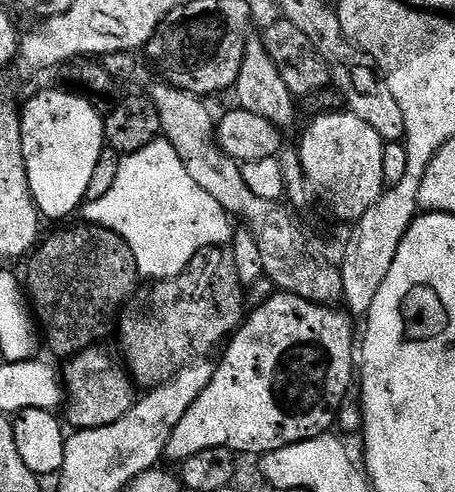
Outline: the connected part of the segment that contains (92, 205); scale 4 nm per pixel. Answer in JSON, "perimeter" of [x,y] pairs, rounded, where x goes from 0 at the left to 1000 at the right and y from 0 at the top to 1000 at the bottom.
{"perimeter":[[[360,280],[334,285],[314,305],[305,305],[286,317],[266,319],[262,354],[253,360],[253,372],[244,386],[226,394],[226,402],[193,409],[176,425],[185,453],[196,459],[231,463],[255,480],[268,480],[288,500],[288,516],[297,516],[303,555],[319,561],[327,573],[352,573],[396,561],[413,545],[418,533],[448,504],[495,500],[510,490],[516,463],[510,463],[503,433],[490,429],[481,411],[455,394],[455,386],[442,380],[411,354],[411,337],[385,313],[376,289]]]}

